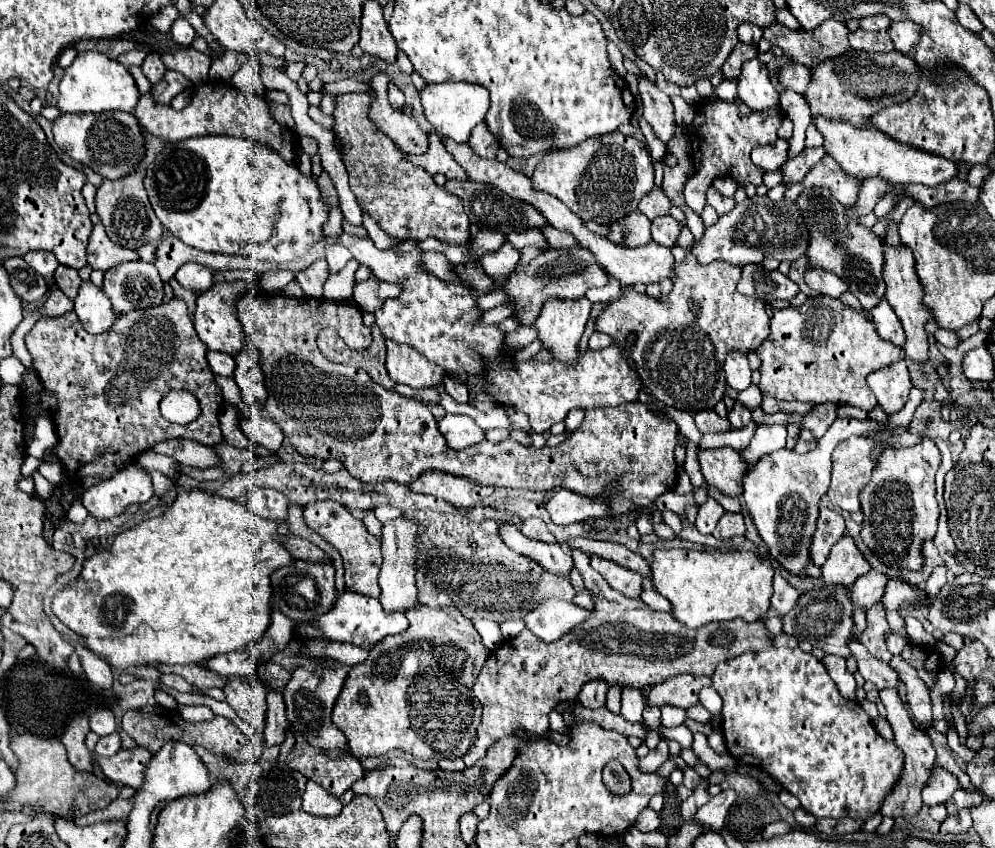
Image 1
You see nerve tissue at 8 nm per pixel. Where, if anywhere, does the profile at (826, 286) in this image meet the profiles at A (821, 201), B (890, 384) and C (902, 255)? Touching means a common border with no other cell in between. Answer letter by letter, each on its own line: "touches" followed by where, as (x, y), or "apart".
A: touches (831, 272)
B: apart
C: apart

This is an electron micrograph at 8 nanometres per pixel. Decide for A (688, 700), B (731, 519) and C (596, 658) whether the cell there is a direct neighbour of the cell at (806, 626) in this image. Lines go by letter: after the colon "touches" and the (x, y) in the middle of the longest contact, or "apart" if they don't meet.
A: apart
B: apart
C: touches (792, 635)

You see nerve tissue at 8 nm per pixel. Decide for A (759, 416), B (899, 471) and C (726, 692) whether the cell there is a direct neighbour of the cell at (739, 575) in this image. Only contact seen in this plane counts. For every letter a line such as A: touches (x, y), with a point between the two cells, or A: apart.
A: apart
B: apart
C: apart

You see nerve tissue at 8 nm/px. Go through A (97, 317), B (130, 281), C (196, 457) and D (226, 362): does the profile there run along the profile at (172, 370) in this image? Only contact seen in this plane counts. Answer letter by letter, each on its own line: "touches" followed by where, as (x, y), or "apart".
A: touches (90, 332)
B: touches (139, 309)
C: touches (183, 438)
D: touches (209, 364)

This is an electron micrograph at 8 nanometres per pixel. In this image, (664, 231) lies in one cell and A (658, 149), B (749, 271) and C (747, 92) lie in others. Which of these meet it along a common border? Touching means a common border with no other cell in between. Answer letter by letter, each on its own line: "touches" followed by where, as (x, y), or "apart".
A: apart
B: apart
C: apart

